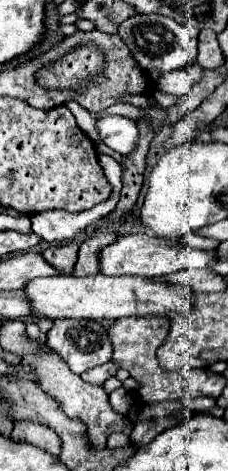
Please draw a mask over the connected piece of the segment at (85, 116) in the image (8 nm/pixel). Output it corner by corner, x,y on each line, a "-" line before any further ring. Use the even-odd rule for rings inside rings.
67,101
65,105
73,111
73,115
75,115
75,119
77,119
77,125
89,135
89,139
95,141
95,143
99,143
101,137
99,137
99,133
97,133
97,117
91,115
91,113
89,113
85,107
81,107
77,101

